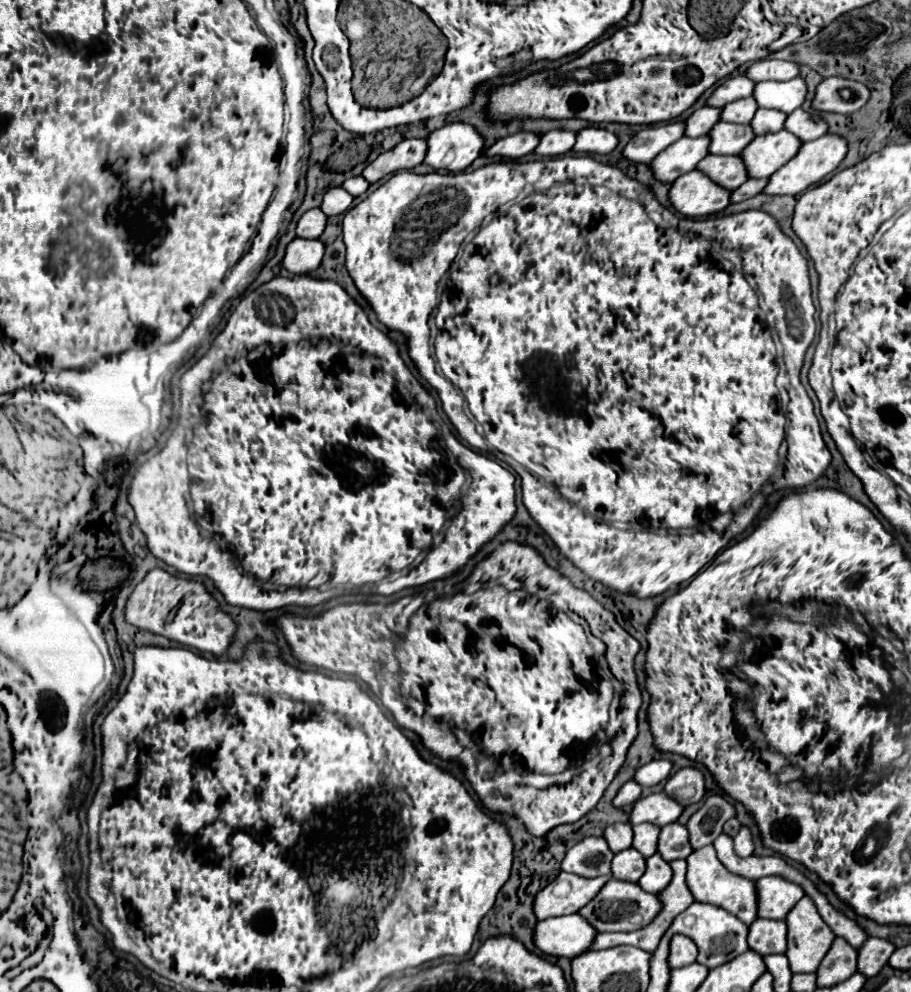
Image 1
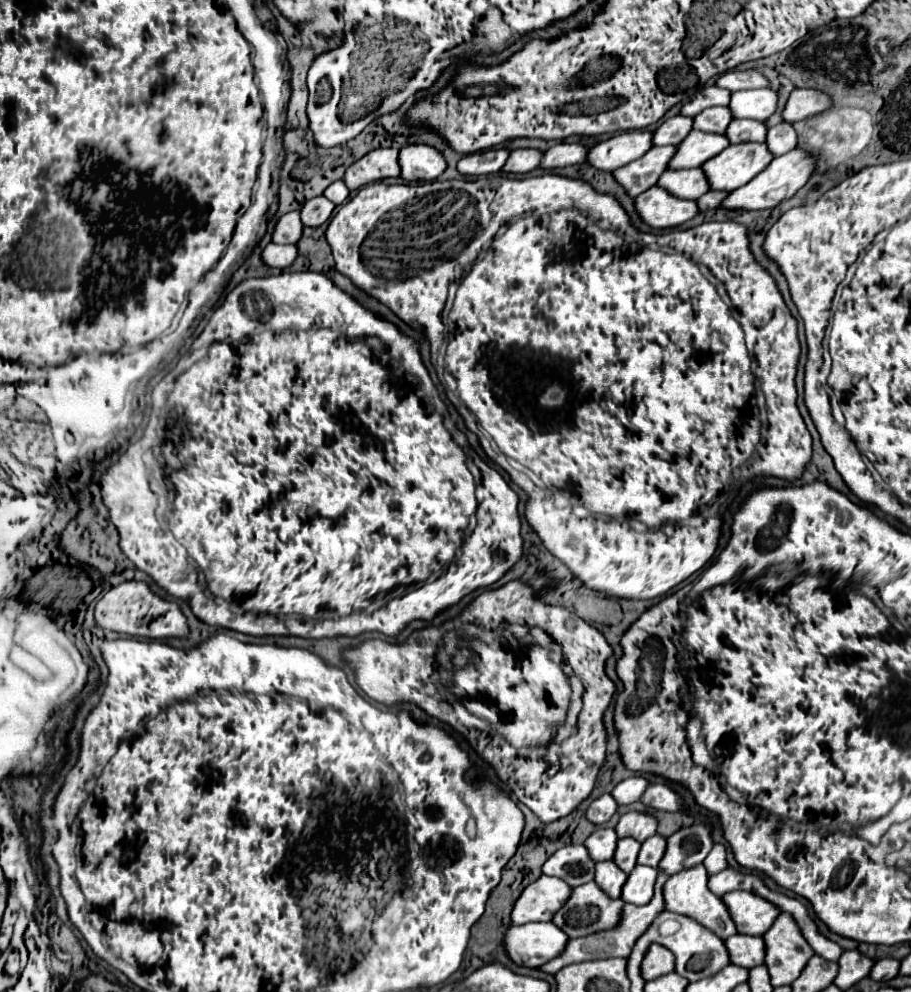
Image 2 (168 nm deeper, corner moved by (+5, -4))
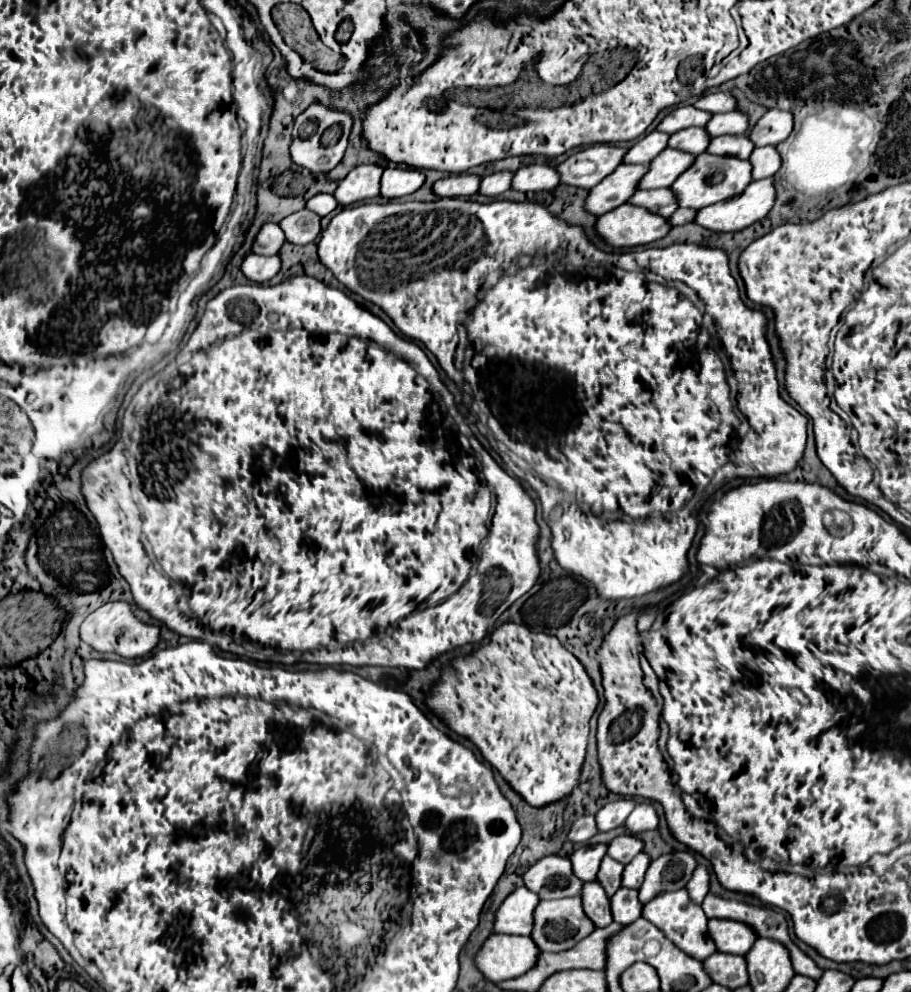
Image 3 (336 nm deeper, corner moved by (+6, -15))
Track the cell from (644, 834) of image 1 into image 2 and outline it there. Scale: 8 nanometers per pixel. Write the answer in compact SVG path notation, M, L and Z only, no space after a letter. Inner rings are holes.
M633 837L619 839L619 841L617 841L617 851L615 851L613 861L615 861L625 873L631 873L631 869L637 865L639 849L641 849L641 843L635 841Z

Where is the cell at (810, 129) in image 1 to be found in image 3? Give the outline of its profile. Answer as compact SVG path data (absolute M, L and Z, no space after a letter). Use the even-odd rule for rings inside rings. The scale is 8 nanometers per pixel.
M762 146L754 148L750 154L750 164L752 164L752 180L762 180L770 178L778 172L780 168L780 154L776 152L774 146Z

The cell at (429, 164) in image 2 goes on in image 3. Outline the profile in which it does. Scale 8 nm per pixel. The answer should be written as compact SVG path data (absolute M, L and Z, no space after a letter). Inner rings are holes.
M390 166L384 170L380 180L380 196L382 198L402 198L406 194L416 192L424 182L424 174L414 168Z

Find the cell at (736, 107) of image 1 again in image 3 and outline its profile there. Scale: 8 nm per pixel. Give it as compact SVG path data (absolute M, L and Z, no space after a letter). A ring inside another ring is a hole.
M688 128L688 130L680 130L674 132L668 140L668 148L678 148L684 150L688 154L702 154L710 144L710 138L706 136L704 128Z

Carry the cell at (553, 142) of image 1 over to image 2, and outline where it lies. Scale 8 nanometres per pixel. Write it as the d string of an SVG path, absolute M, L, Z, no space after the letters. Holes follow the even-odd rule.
M515 149L509 155L503 171L507 171L507 173L529 173L541 165L541 157L543 157L543 151L539 151L539 149Z

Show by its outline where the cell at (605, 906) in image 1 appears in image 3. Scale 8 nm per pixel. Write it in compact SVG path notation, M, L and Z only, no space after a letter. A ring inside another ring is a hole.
M580 896L538 902L534 910L532 940L542 952L562 952L578 944L594 930L582 912Z

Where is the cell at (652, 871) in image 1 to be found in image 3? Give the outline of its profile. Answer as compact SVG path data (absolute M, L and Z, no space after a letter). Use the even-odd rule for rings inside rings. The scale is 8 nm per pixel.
M620 888L612 898L610 898L610 910L614 922L626 926L642 916L642 904L638 900L638 892L630 888Z

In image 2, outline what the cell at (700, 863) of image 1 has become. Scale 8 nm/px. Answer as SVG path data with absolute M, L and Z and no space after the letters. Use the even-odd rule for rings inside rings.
M695 865L691 869L683 869L675 875L671 875L671 879L663 887L665 901L667 901L667 911L689 915L689 917L697 919L699 923L703 923L705 927L709 927L711 931L719 933L719 937L727 939L727 937L737 933L735 921L731 919L731 913L729 913L727 905L723 903L723 899L719 895L711 893L711 889L707 887L707 879L709 879L709 875L707 875L705 865Z

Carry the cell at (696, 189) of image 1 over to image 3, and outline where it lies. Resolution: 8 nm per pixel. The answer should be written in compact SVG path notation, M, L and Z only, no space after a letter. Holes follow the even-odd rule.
M622 204L602 216L598 216L596 234L614 248L632 248L650 244L658 238L664 238L670 230L666 218L638 208L632 204Z

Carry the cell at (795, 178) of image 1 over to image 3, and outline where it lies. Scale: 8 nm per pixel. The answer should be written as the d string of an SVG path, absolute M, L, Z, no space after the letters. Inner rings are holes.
M772 178L750 182L742 194L698 210L694 220L712 232L736 232L762 220L774 206L774 194Z

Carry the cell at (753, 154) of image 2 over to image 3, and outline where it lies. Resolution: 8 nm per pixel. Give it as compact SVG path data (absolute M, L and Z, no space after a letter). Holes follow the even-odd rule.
M702 152L696 156L694 164L674 180L670 190L678 196L678 206L700 210L704 206L728 200L732 196L742 194L742 190L750 184L750 162L748 160L734 160L734 156L714 156Z

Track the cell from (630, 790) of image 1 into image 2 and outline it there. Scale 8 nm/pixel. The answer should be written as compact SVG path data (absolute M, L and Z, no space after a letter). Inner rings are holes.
M607 793L607 795L597 797L597 799L589 805L589 809L587 809L587 819L589 819L591 823L595 823L595 825L601 825L601 823L609 821L615 811L617 811L617 801L611 799L609 793Z

